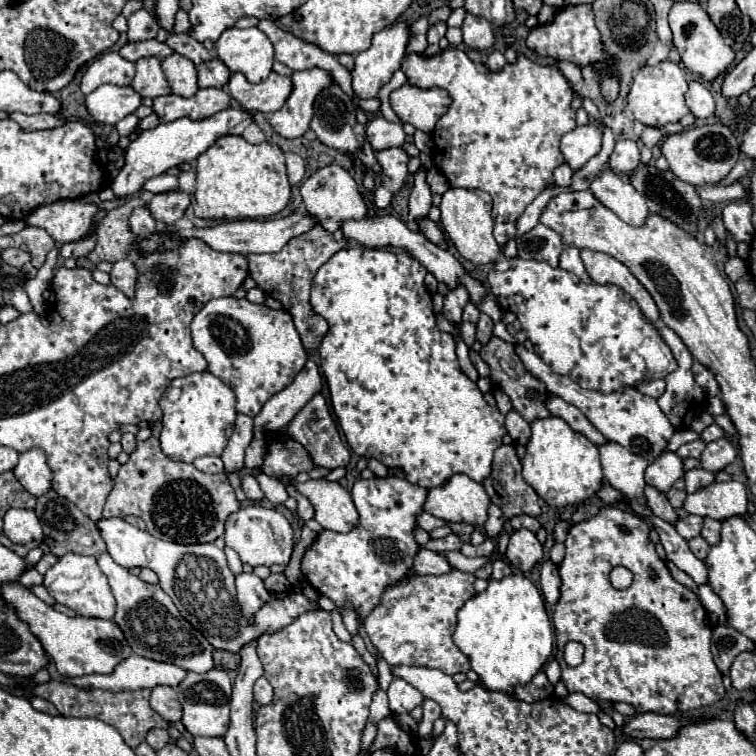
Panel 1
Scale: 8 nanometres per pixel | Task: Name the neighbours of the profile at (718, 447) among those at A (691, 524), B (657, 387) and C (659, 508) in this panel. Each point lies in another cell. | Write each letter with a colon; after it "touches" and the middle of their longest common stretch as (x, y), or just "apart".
A: apart
B: apart
C: apart

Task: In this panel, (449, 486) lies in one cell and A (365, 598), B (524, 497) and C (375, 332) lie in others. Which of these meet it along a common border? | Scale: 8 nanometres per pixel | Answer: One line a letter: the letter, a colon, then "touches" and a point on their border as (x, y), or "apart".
A: touches (424, 501)
B: touches (486, 492)
C: touches (453, 474)

